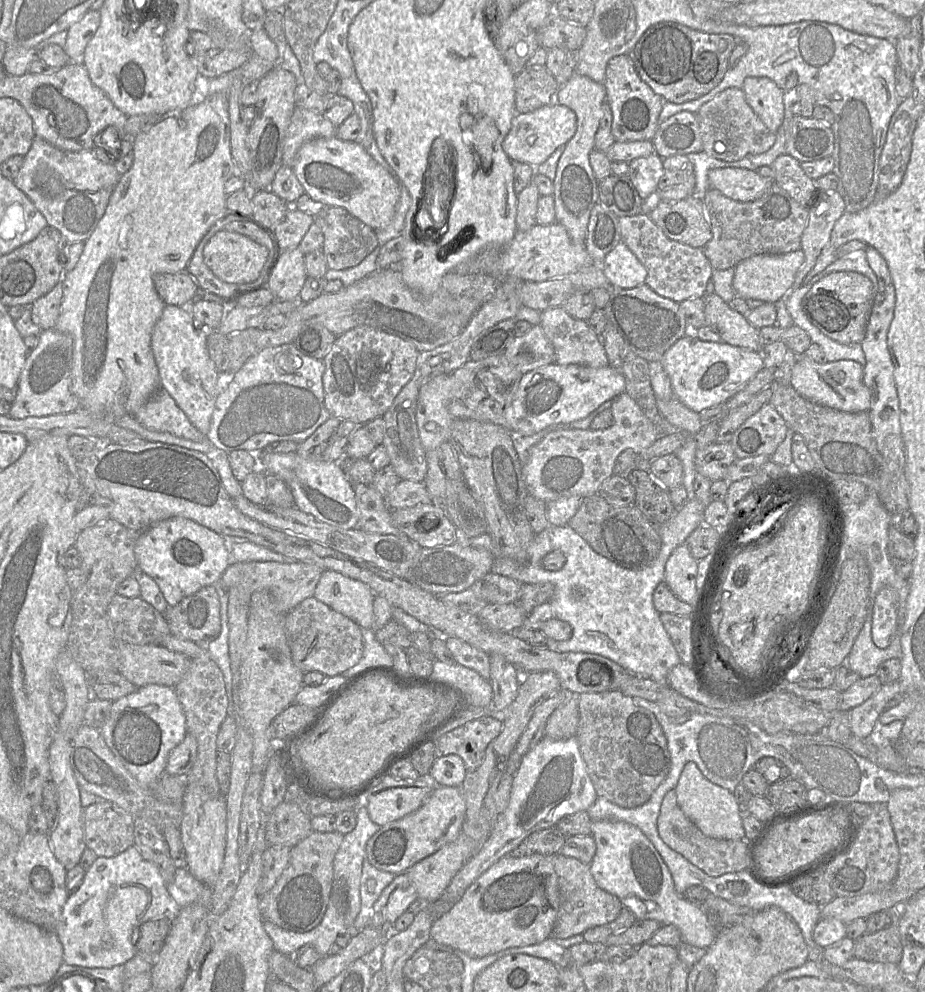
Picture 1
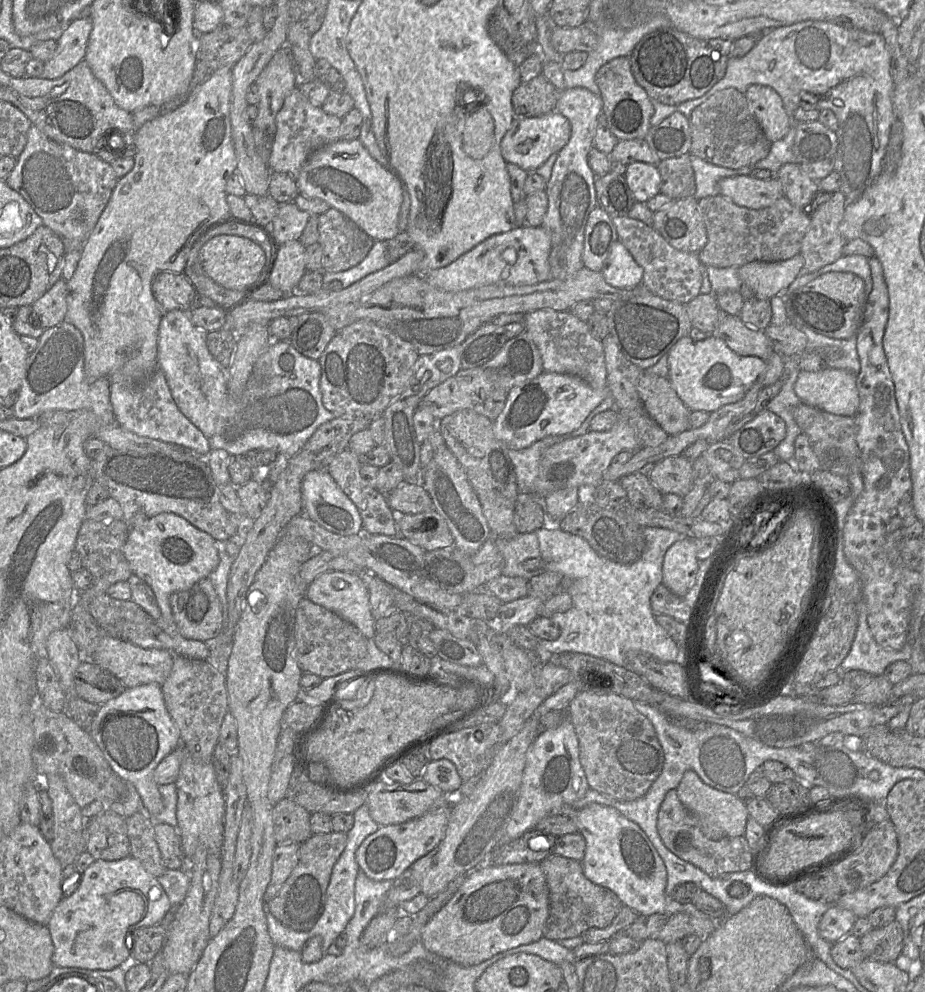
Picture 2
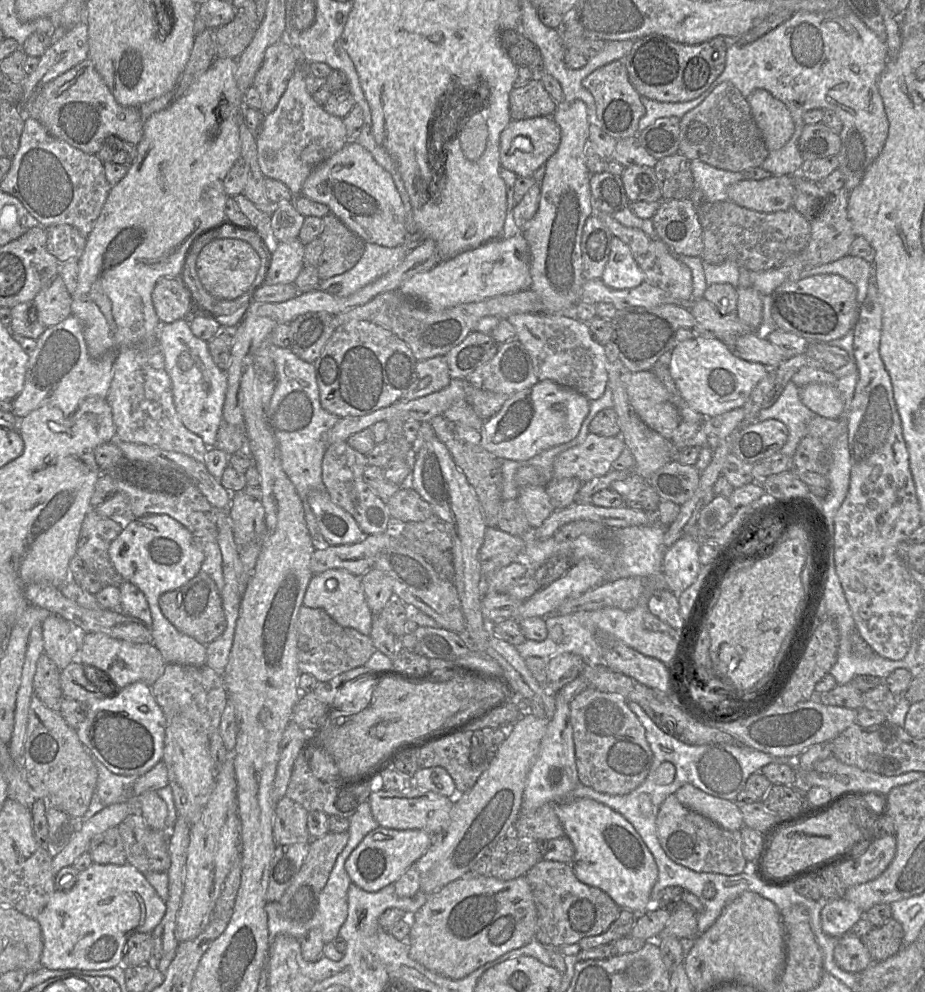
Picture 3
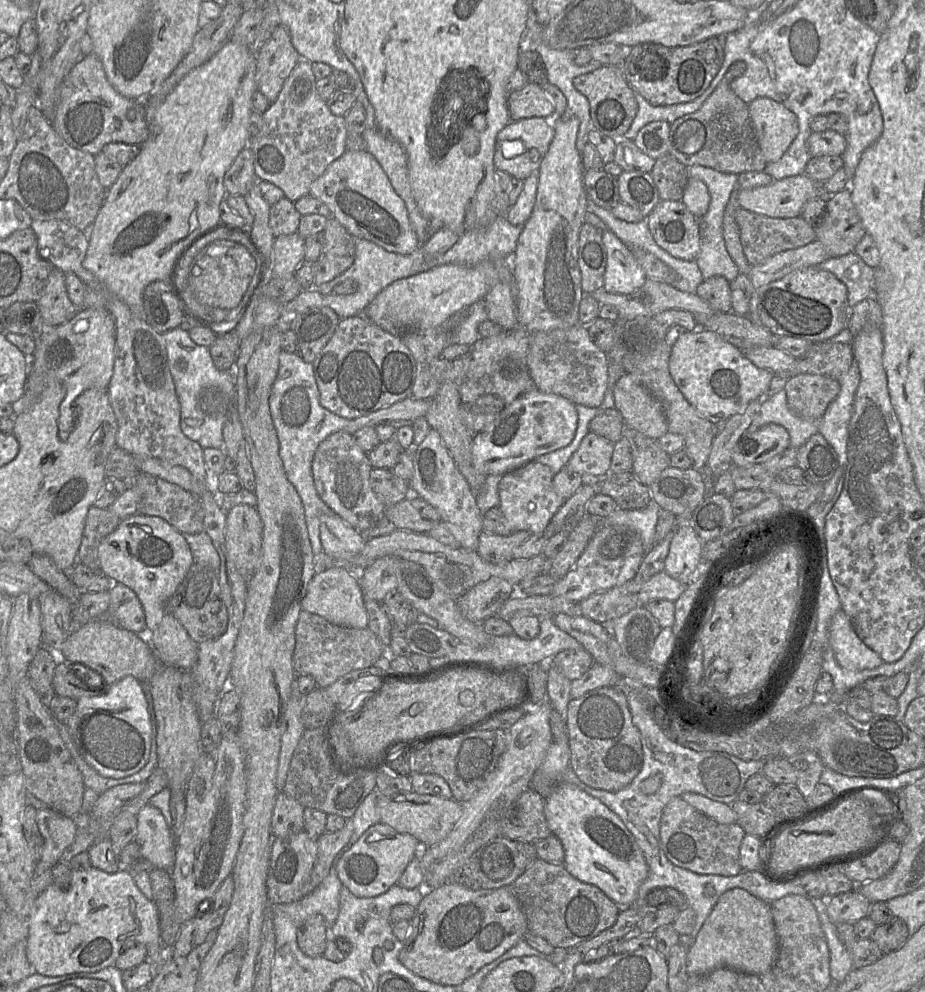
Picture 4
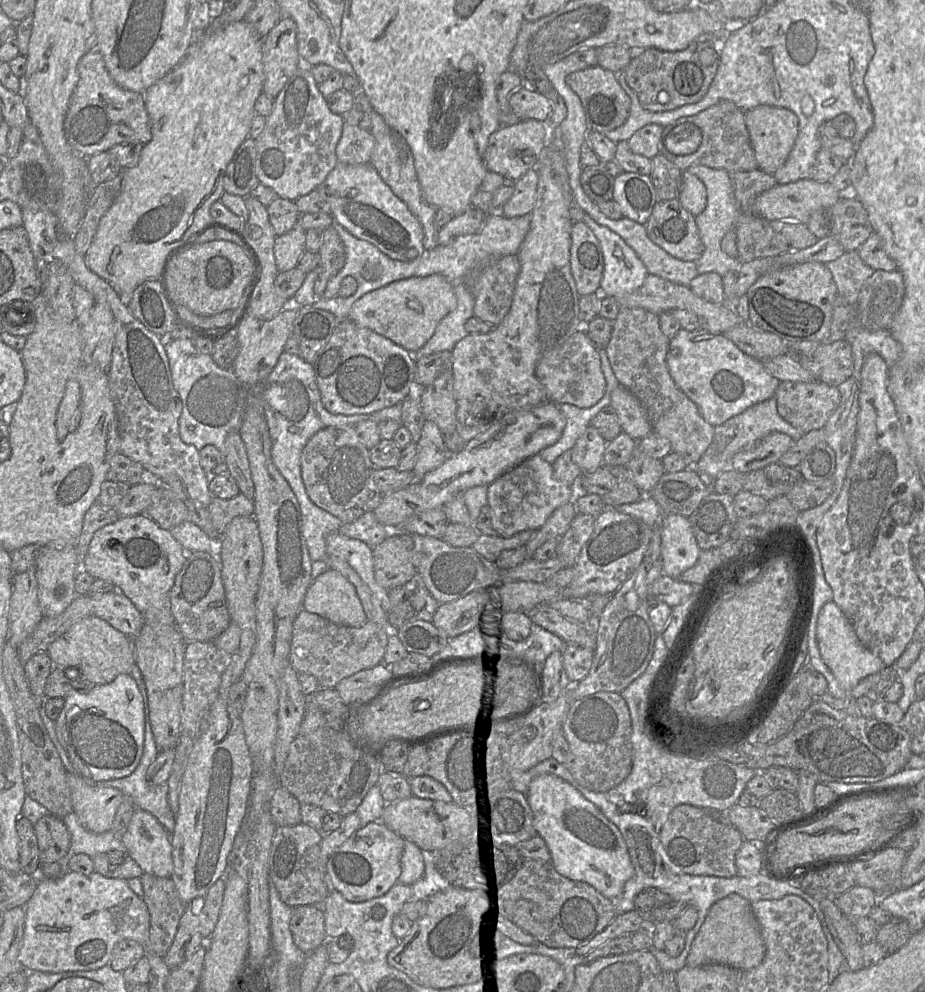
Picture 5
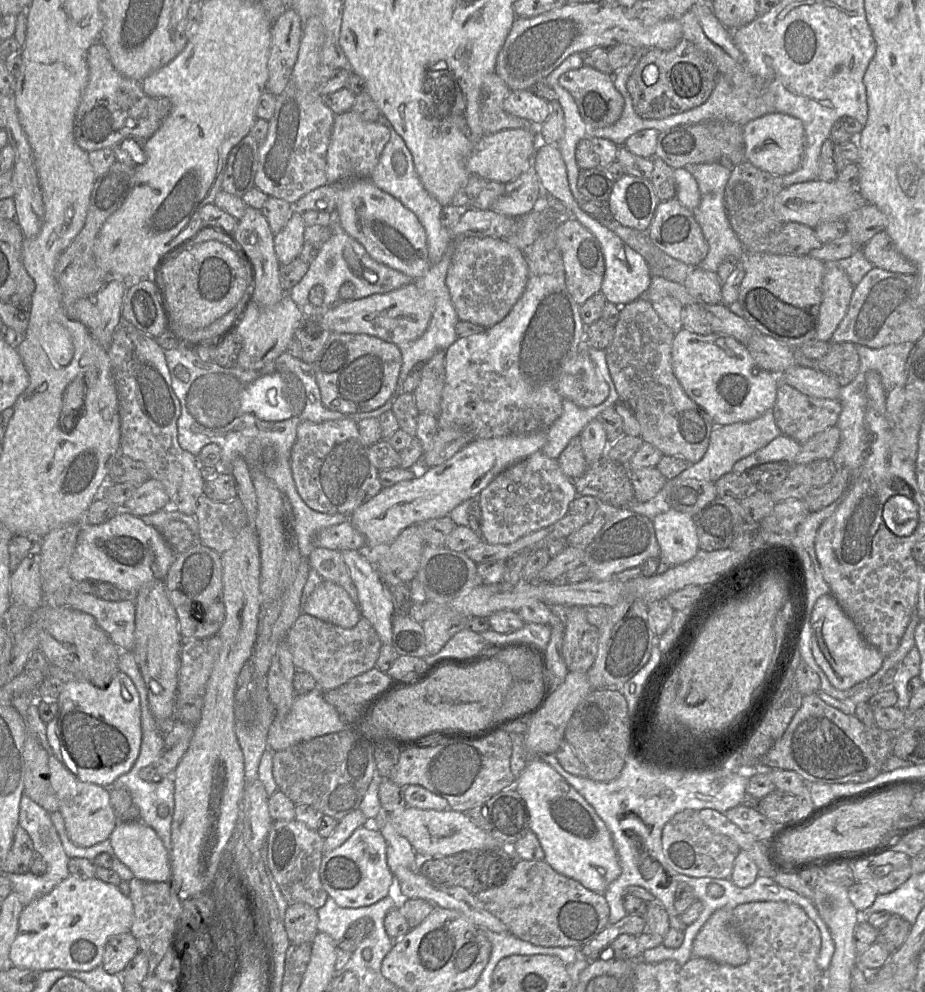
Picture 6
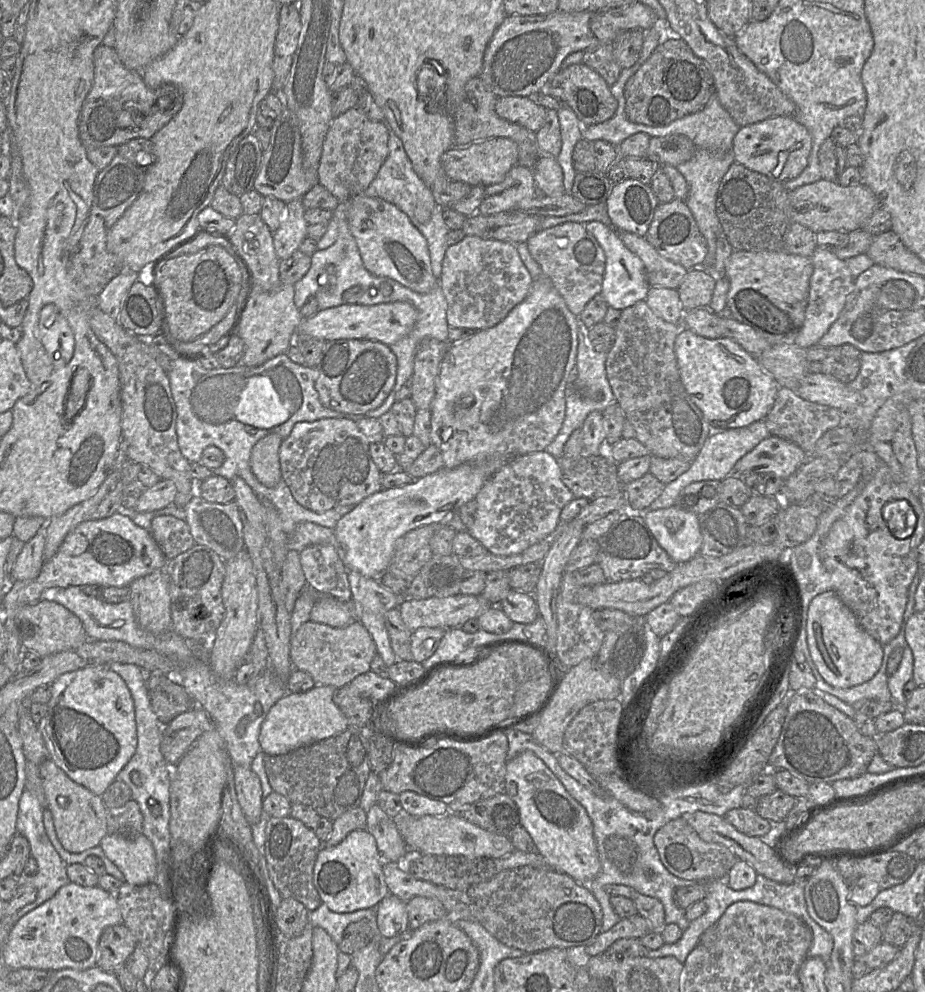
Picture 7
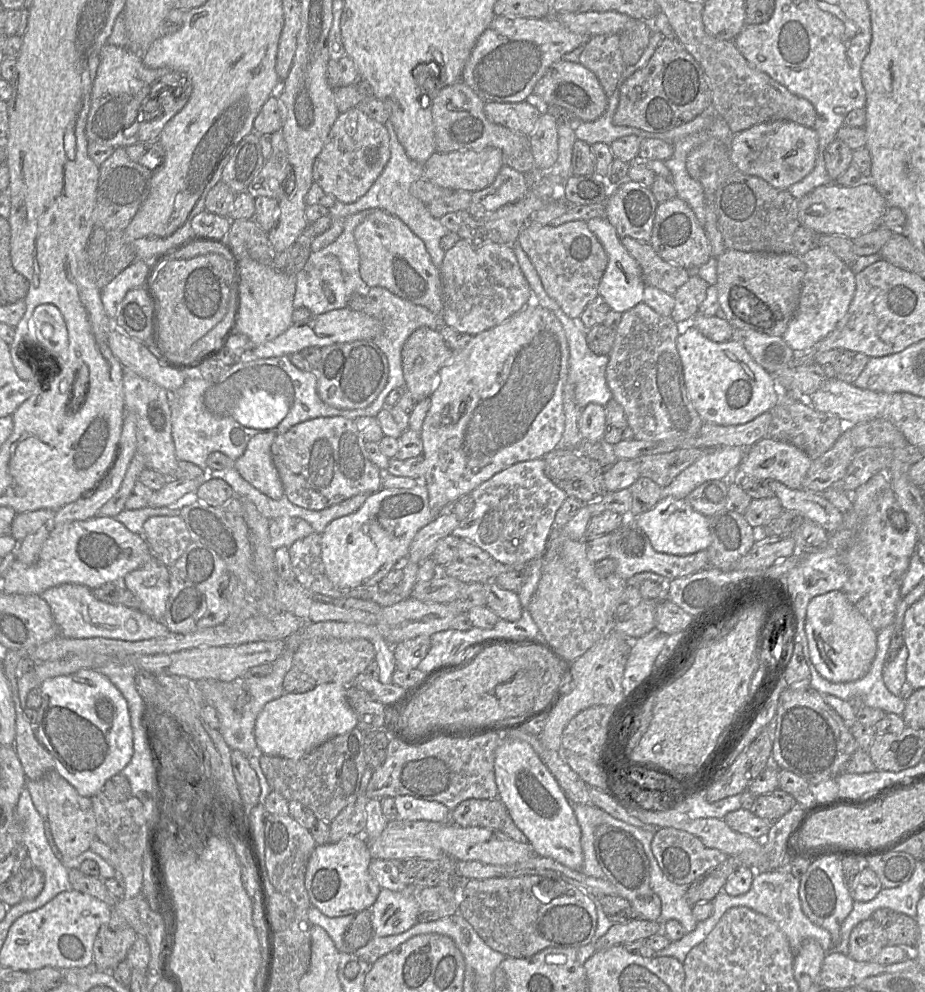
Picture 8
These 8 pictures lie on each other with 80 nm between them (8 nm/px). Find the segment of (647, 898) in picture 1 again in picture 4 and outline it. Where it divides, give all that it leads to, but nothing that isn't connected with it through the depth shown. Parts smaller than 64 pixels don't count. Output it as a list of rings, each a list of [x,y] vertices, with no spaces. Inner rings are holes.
[[[558,782],[544,798],[545,819],[564,850],[563,866],[581,882],[598,887],[619,907],[634,905],[648,866],[634,836],[622,820],[576,785]]]

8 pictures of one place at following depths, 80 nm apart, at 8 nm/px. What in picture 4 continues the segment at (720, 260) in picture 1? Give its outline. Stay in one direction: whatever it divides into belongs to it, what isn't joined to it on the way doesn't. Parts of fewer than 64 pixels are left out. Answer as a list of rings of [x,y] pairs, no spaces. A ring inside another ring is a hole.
[[[741,207],[735,214],[743,253],[751,266],[763,263],[769,257],[790,249],[808,245],[816,240],[815,228],[802,216],[773,218],[747,211]]]

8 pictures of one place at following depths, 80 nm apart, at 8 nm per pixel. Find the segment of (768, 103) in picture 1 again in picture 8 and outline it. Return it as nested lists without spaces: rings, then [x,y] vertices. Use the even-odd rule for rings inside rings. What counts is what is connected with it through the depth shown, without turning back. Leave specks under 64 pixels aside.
[[[778,120],[754,125],[733,136],[731,161],[744,174],[759,177],[771,186],[788,189],[814,168],[818,152],[818,134],[792,121]]]

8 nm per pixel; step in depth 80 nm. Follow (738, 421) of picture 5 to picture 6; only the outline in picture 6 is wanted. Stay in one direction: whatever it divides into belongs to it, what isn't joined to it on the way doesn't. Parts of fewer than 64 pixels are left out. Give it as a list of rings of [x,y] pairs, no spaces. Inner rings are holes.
[[[773,409],[767,410],[762,416],[751,421],[715,426],[702,459],[690,464],[679,474],[679,478],[707,480],[715,483],[721,476],[731,472],[738,460],[766,446],[779,435],[781,435],[781,431],[775,423]]]

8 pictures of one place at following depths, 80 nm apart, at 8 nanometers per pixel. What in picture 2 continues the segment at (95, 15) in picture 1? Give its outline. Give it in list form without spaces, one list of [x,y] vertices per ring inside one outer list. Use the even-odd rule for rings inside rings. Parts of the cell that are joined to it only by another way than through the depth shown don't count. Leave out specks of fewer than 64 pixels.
[[[80,15],[68,25],[59,40],[54,55],[44,62],[41,78],[57,79],[84,60],[93,28],[89,15]]]

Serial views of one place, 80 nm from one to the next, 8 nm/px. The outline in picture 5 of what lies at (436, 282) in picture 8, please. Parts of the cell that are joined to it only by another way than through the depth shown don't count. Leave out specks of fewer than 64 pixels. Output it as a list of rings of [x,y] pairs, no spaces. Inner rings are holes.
[[[337,162],[316,189],[329,203],[332,218],[337,223],[355,237],[370,242],[391,259],[412,261],[425,251],[419,220],[370,163],[350,165]]]

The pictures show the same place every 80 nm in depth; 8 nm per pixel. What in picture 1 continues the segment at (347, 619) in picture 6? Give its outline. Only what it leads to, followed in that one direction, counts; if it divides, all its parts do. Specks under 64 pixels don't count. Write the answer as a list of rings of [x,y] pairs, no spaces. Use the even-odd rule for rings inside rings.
[[[324,570],[313,597],[353,620],[361,628],[374,629],[374,592],[362,581],[337,571]]]

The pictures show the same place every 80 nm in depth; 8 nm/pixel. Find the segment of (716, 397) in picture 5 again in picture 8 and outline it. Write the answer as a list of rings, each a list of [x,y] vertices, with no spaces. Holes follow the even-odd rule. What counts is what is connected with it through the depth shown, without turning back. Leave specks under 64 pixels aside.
[[[687,324],[682,326],[677,338],[677,349],[683,365],[688,396],[704,422],[718,425],[745,424],[777,404],[781,389],[776,378],[756,363],[741,343],[733,339],[728,342],[712,341],[696,327]]]

